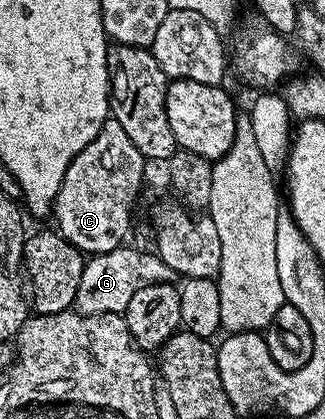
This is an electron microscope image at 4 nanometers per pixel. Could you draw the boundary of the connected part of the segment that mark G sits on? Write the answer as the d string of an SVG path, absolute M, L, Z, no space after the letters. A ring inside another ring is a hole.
M122 245L109 253L92 256L86 260L83 275L76 290L74 306L82 315L115 312L124 314L132 297L145 285L157 282L176 282L177 271L162 263L156 252L133 249L130 245Z

